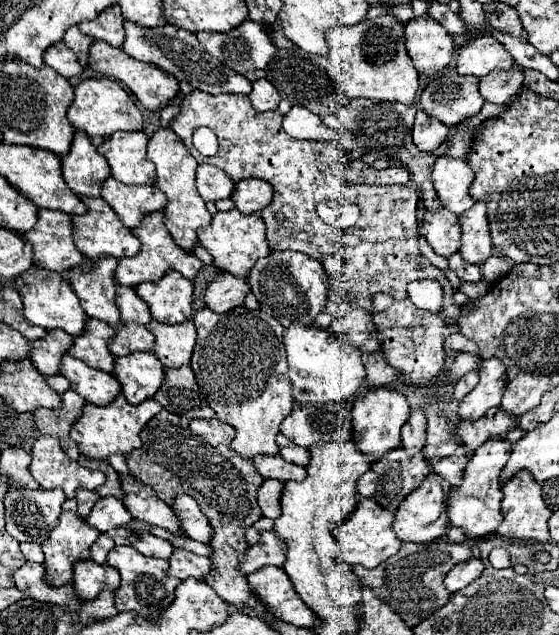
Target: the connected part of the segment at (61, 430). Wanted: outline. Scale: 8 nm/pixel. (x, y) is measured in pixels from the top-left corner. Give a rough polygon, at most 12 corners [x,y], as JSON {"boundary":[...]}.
{"boundary":[[73,389],[65,391],[57,411],[33,411],[43,435],[61,441],[61,449],[79,459],[69,437],[73,423],[83,413],[85,399]]}

